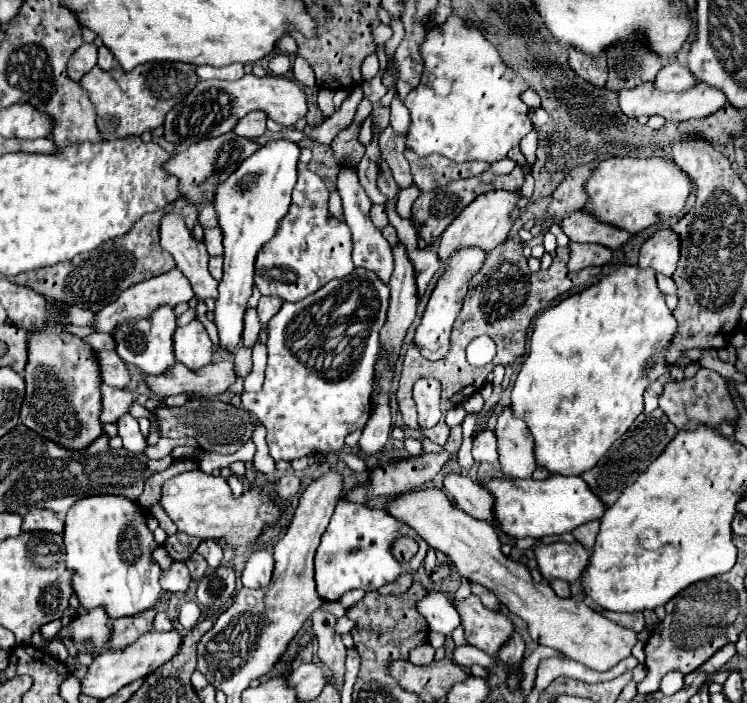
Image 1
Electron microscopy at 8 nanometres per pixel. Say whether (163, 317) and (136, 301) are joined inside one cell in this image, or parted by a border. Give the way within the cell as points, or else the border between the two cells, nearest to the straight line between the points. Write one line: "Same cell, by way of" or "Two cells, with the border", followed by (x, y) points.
Two cells, with the border (113, 333), (118, 326), (130, 324), (130, 322), (135, 322), (137, 319), (150, 319), (150, 316), (158, 308), (170, 307), (173, 309)

